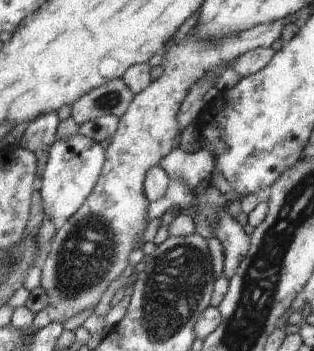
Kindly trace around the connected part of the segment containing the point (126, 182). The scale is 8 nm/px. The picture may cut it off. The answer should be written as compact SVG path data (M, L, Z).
M282 18L271 24L260 24L256 27L238 32L222 38L218 42L203 42L193 33L188 35L171 49L162 53L164 61L162 67L164 73L157 79L152 80L150 85L139 94L136 94L131 101L126 113L119 118L117 130L112 136L111 142L105 149L105 160L98 181L94 184L93 190L86 198L86 201L74 212L55 233L50 243L50 252L46 257L43 266L40 286L47 295L48 305L35 313L31 328L35 333L51 323L64 323L74 315L80 315L86 309L94 309L104 291L112 281L120 279L120 275L129 265L130 252L138 248L136 243L143 241L143 233L149 223L149 201L143 190L143 183L146 172L159 163L172 150L180 145L181 134L179 133L178 112L183 102L187 89L206 72L220 72L228 68L227 63L234 58L241 56L247 51L256 48L270 48L276 39L280 38L286 26L287 18Z

